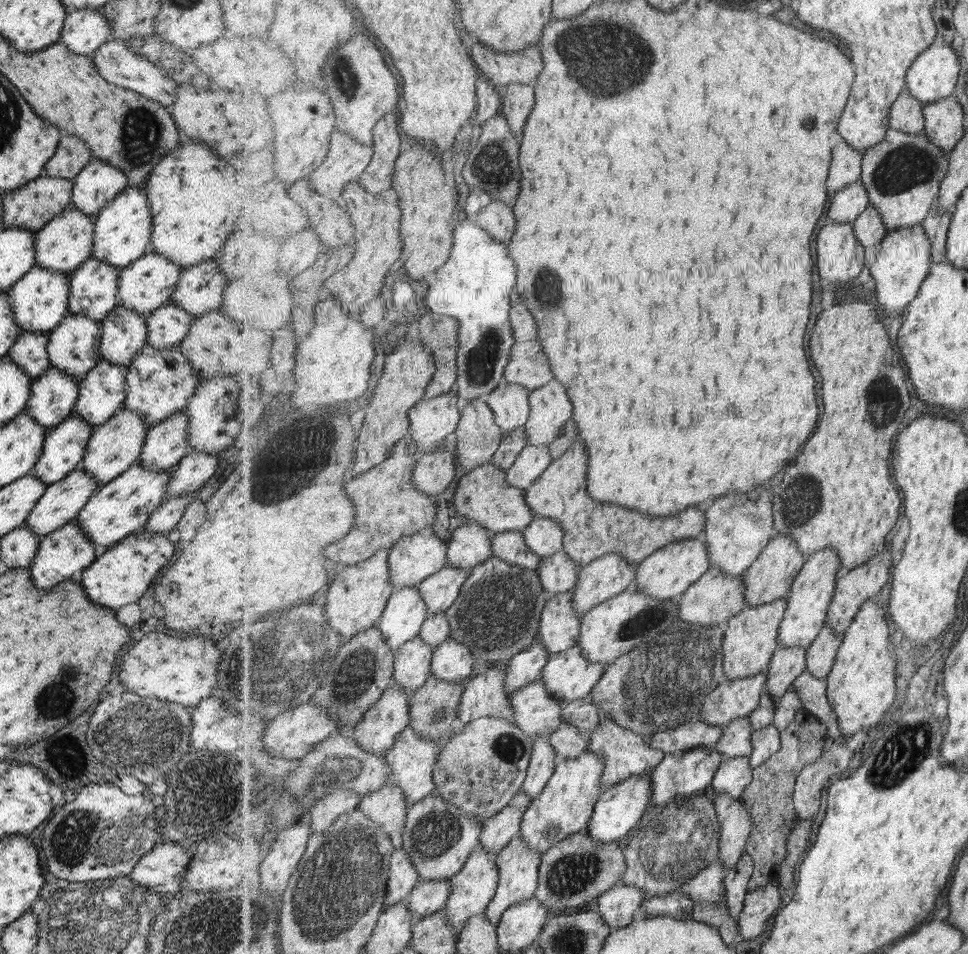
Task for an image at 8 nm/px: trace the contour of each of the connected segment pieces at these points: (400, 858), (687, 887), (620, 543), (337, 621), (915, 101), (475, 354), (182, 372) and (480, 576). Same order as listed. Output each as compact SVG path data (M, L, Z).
M403 848L396 849L393 852L385 909L401 901L407 901L413 889L421 881L420 872L409 857L408 850Z
M719 861L684 883L680 890L689 895L695 904L705 901L721 902L726 896L726 875L726 867Z
M578 440L567 452L555 459L549 468L530 486L526 491L526 499L529 506L534 510L534 516L553 518L559 521L565 532L564 550L571 558L586 566L596 558L604 554L621 553L626 559L633 564L639 565L660 548L671 544L672 542L682 541L685 539L701 538L705 532L708 518L706 511L693 506L683 512L683 516L671 516L671 518L657 518L653 514L645 514L641 510L629 510L627 506L609 506L594 499L588 491L588 468L590 452L588 446L583 440Z
M389 549L378 550L371 558L356 565L343 568L329 585L326 593L327 601L323 602L329 628L343 641L364 633L376 626L387 608L392 593L392 572L389 566Z
M905 88L894 102L889 128L914 135L925 132L924 107L922 100Z
M467 217L455 228L453 253L442 269L435 273L435 282L428 285L425 298L425 310L435 315L457 318L460 323L460 350L458 350L458 377L456 390L462 405L473 399L490 396L500 385L504 384L504 374L512 361L513 345L516 344L514 328L511 323L511 292L517 286L517 266L509 256L509 247L480 225L476 217Z
M144 345L125 367L125 398L122 408L132 410L146 422L149 428L170 414L182 411L188 398L200 384L199 378L184 354L180 353L180 346L156 349Z
M493 555L471 570L460 597L446 611L451 625L450 636L464 642L476 660L510 661L537 640L544 606L549 599L539 572L513 568Z

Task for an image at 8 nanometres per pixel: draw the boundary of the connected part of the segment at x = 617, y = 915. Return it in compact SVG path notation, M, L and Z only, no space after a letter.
M618 884L604 892L593 906L602 914L611 930L629 926L638 918L641 905L648 897L645 889Z

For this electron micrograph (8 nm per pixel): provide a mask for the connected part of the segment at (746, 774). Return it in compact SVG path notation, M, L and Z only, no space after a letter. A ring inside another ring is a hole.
M749 757L725 759L711 784L710 792L716 797L729 794L739 799L745 788L753 782L755 768L749 762Z

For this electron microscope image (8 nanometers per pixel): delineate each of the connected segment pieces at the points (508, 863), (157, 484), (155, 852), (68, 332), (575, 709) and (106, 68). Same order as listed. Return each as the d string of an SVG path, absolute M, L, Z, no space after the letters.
M521 834L517 835L502 851L497 854L497 867L500 868L500 886L495 897L489 904L485 916L499 926L503 913L516 902L529 900L536 896L540 881L542 855L531 848Z
M137 462L133 463L113 480L99 486L74 516L73 521L77 521L83 534L99 551L109 548L125 536L140 530L153 510L162 503L168 488L168 471L150 471Z
M175 842L159 844L137 861L129 878L151 893L170 892L178 895L190 857L187 850Z
M68 313L48 333L46 353L51 367L62 370L73 378L81 379L99 360L98 342L101 336L100 323L81 314Z
M593 698L577 699L563 709L563 724L579 727L581 734L590 735L599 726L599 708Z
M111 39L94 50L90 57L91 62L94 63L99 74L101 74L101 78L105 78L108 83L124 88L126 91L136 92L162 104L164 107L171 105L175 100L175 88L177 87L175 80L161 67L135 53L127 46L127 41Z

